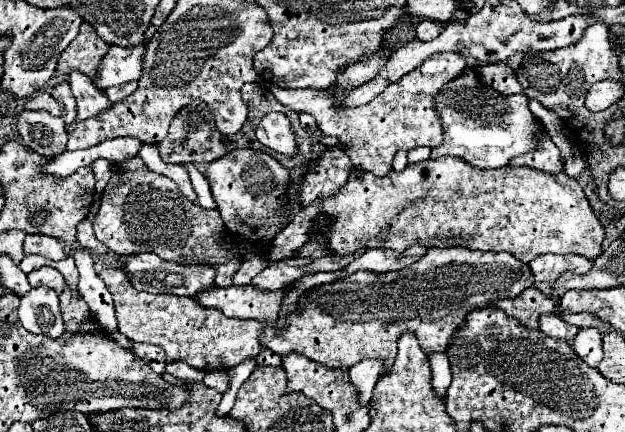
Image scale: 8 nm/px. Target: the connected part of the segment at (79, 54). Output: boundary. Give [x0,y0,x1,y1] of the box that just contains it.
[57,23,111,79]

